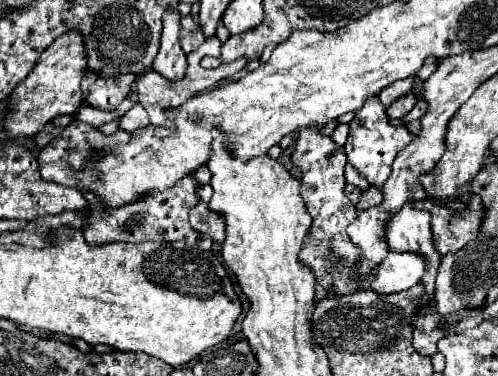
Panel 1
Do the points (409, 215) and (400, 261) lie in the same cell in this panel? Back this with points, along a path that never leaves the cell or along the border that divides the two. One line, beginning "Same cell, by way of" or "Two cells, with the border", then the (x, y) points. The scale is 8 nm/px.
Two cells, with the border (389, 251), (421, 254), (421, 257), (426, 259), (427, 262), (427, 270), (423, 275), (421, 283)

